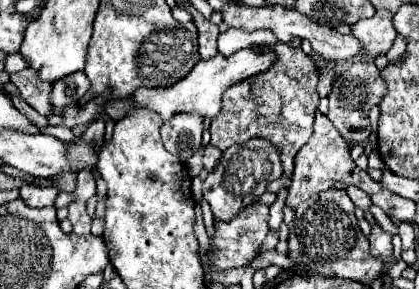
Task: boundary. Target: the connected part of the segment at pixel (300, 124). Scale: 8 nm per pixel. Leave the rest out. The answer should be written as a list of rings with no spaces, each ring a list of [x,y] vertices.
[[[275,43],[273,49],[277,51],[279,59],[267,73],[253,75],[223,93],[221,111],[217,117],[213,117],[209,127],[211,145],[225,151],[235,143],[265,137],[279,149],[283,173],[291,173],[295,153],[307,143],[313,131],[313,117],[319,105],[317,67],[309,55],[305,55],[301,49],[293,49],[289,43]]]

